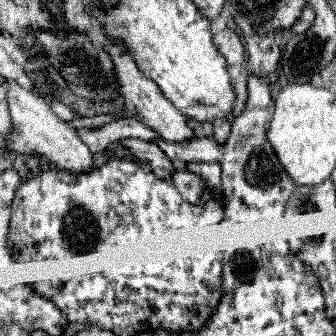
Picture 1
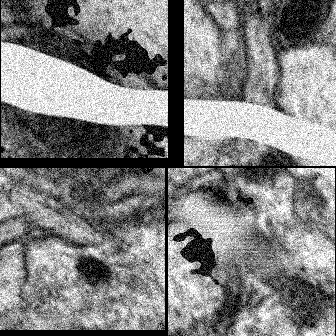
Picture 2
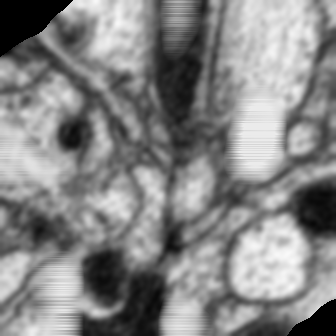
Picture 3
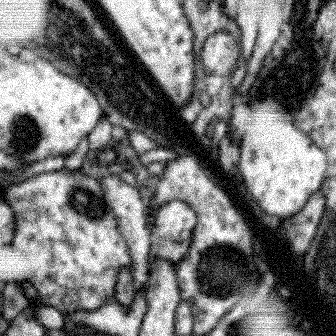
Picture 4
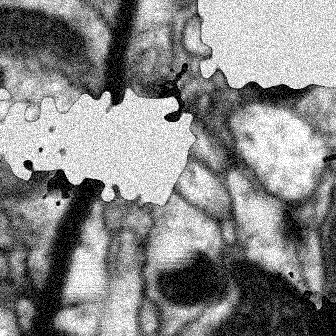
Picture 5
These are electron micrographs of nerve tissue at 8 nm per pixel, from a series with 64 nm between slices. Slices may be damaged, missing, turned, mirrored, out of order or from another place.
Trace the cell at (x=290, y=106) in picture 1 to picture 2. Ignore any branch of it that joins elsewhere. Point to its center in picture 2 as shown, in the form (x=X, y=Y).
(x=318, y=93)

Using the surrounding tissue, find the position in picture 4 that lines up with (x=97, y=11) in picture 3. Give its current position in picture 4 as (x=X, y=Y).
(x=22, y=107)

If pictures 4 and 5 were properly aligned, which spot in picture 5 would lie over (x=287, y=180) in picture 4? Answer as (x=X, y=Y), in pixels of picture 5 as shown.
(x=291, y=164)

